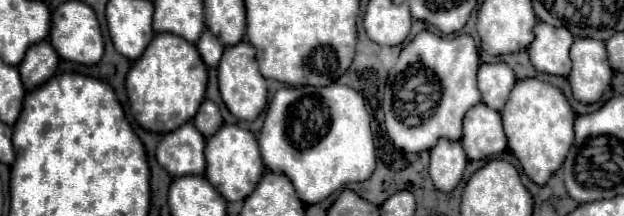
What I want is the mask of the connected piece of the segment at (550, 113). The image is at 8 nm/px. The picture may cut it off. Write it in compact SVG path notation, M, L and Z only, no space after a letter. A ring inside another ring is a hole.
M520 79L500 115L504 133L508 137L508 149L516 155L524 173L536 185L544 185L562 167L574 143L576 113L572 111L568 99L558 87L550 83L540 79Z

